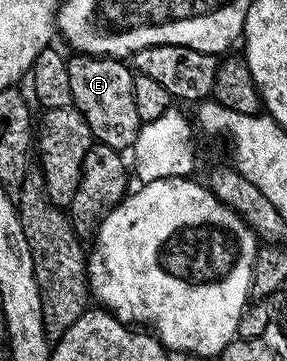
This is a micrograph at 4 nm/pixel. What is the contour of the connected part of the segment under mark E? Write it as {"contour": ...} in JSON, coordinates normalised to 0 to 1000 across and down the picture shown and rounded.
{"contour":[[[247,152],[230,169],[237,216],[251,235],[258,296],[307,338],[317,380],[362,404],[390,404],[436,424],[463,413],[498,338],[474,316],[463,227],[470,202],[436,163],[390,155]]]}

